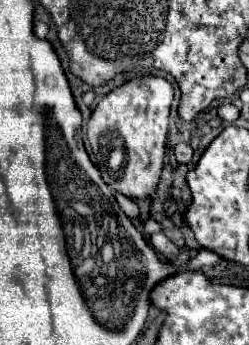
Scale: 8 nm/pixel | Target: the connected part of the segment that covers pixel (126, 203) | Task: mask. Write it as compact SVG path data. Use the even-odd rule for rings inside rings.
M115 193L115 197L117 197L119 207L125 211L125 215L127 215L129 219L139 221L139 207L137 207L137 203L135 203L133 199L127 199L127 197L125 197L125 195L121 195L121 193Z

